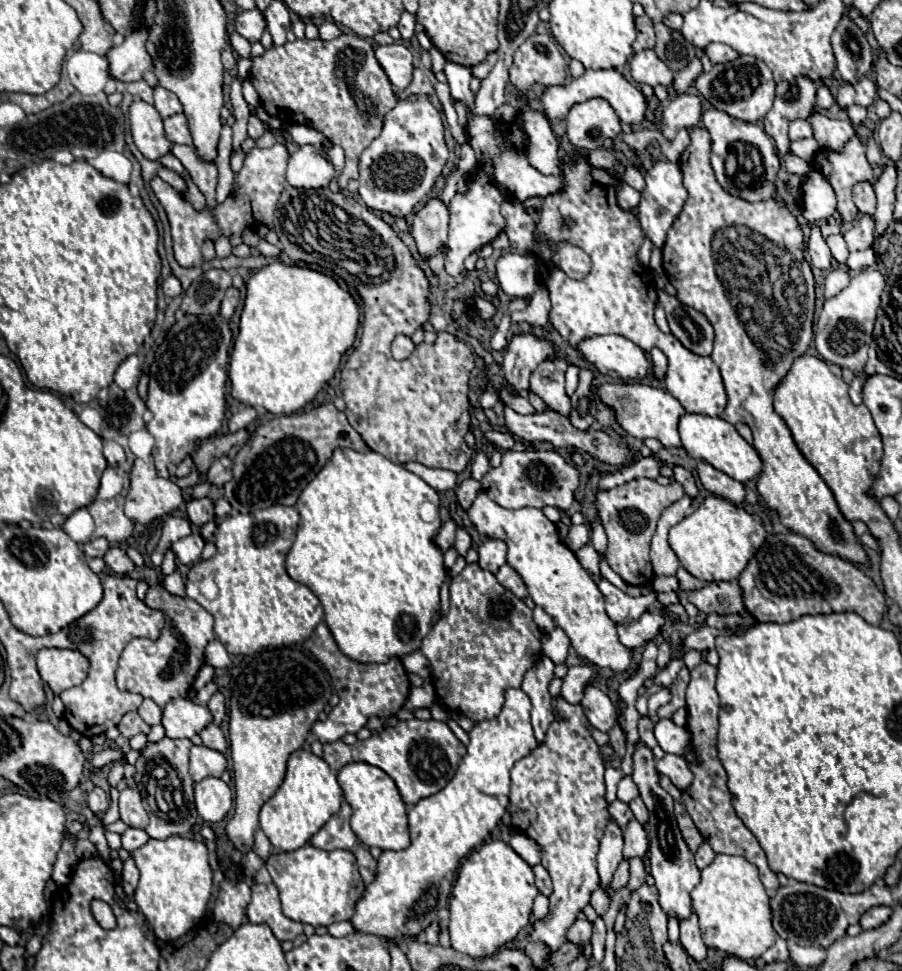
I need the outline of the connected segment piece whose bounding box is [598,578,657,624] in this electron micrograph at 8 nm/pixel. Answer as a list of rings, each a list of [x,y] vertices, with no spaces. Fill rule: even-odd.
[[[600,578],[598,588],[606,598],[608,616],[618,624],[620,624],[620,620],[624,620],[624,624],[628,620],[637,620],[645,612],[642,610],[647,610],[649,605],[657,599],[657,592],[655,591],[651,591],[645,596],[628,596],[626,592],[618,590],[616,586],[612,586],[606,578]]]

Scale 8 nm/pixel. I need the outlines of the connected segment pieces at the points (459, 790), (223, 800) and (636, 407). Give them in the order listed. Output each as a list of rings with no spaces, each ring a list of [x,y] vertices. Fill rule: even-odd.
[[[512,688],[506,690],[506,700],[498,718],[478,722],[470,730],[468,752],[460,760],[460,766],[454,778],[448,782],[448,786],[442,788],[438,794],[416,802],[412,810],[408,808],[412,844],[400,852],[382,852],[382,856],[378,858],[376,878],[372,884],[366,886],[362,898],[356,902],[356,912],[350,918],[354,932],[374,934],[378,938],[398,944],[402,936],[418,938],[436,920],[436,912],[448,906],[448,896],[454,884],[454,872],[458,872],[460,860],[490,836],[490,832],[498,826],[498,820],[504,816],[508,808],[510,770],[514,762],[528,756],[528,752],[532,752],[532,748],[538,746],[530,726],[530,708],[532,708],[530,698],[522,690],[512,690]]]
[[[204,778],[194,784],[196,812],[204,822],[220,822],[232,808],[232,792],[220,778]]]
[[[612,382],[612,384],[600,384],[596,388],[600,400],[612,408],[616,412],[616,420],[620,424],[620,428],[640,440],[646,438],[656,438],[664,448],[676,448],[680,446],[680,436],[676,432],[676,424],[680,420],[680,416],[686,412],[682,408],[682,404],[670,396],[666,390],[662,388],[654,388],[642,382],[634,382],[634,384],[622,384],[622,382]]]

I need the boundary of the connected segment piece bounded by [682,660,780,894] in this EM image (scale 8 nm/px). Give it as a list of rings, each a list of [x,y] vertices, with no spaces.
[[[702,660],[692,672],[690,672],[690,684],[686,690],[686,710],[688,710],[688,724],[686,730],[692,738],[690,748],[684,754],[684,760],[688,762],[694,780],[692,784],[682,790],[682,806],[684,810],[690,814],[690,818],[694,820],[696,828],[700,830],[700,834],[704,836],[704,840],[712,846],[712,850],[716,854],[738,854],[742,858],[746,858],[748,862],[752,862],[758,872],[760,872],[760,880],[764,884],[764,888],[772,894],[780,884],[776,874],[770,870],[768,860],[764,850],[760,848],[758,840],[752,836],[752,832],[742,824],[742,820],[736,816],[734,808],[732,808],[732,794],[726,786],[726,772],[720,764],[720,760],[716,758],[716,734],[718,734],[718,710],[720,710],[720,700],[718,694],[714,690],[714,682],[716,682],[716,666],[708,664],[706,660]]]

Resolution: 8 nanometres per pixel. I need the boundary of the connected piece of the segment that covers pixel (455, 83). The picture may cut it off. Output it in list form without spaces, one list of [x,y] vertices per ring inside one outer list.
[[[446,62],[446,78],[448,78],[448,84],[450,84],[450,90],[452,90],[452,98],[456,100],[464,100],[468,104],[468,108],[472,108],[472,100],[474,100],[474,94],[470,92],[470,68],[468,66],[460,66],[460,64],[454,64],[454,62]]]

